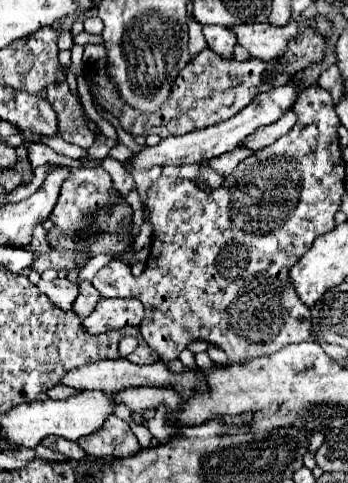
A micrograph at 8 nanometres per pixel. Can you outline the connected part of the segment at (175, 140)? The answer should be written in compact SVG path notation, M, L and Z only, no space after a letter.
M294 78L294 82L280 86L276 90L268 90L268 94L260 94L256 96L244 110L240 110L240 114L228 118L228 122L220 122L202 130L194 130L188 132L184 136L170 136L160 140L160 144L156 144L154 148L146 146L142 152L138 152L132 160L128 160L130 164L134 164L136 170L150 170L152 166L184 166L184 164L194 164L194 162L202 162L202 160L210 160L216 158L224 152L234 150L246 136L250 136L252 132L256 132L260 126L266 126L270 122L276 122L294 102L296 92L298 92L298 78Z

